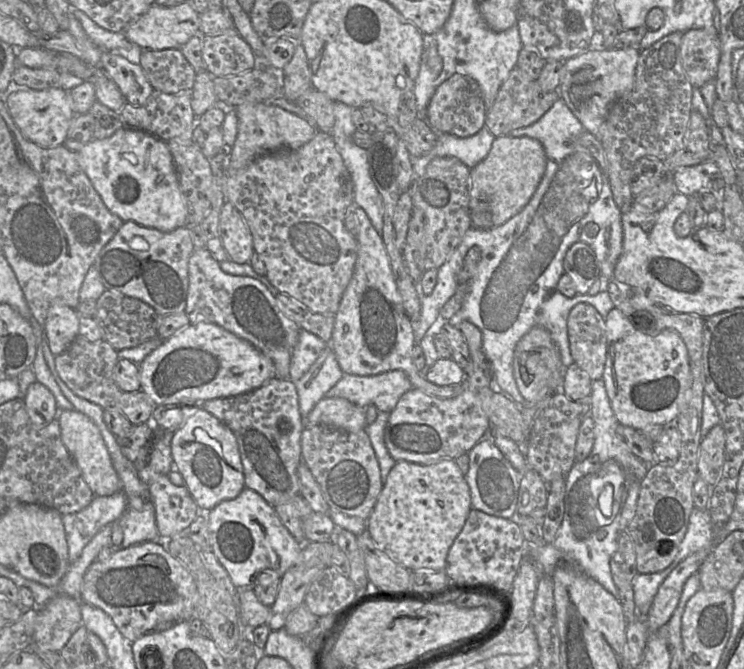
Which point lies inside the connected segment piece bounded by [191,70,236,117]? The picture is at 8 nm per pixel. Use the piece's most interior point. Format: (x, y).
(203, 97)

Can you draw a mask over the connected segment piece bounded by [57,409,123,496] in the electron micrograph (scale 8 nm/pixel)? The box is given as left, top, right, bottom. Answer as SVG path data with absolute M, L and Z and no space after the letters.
M75 410L59 411L61 440L81 471L82 477L94 496L111 496L123 490L123 485L105 445L101 432L85 414Z

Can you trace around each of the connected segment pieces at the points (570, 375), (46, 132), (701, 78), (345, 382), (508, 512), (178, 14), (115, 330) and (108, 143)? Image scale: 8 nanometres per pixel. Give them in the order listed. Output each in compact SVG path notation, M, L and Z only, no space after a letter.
M588 303L575 305L567 321L569 348L574 363L566 367L561 390L571 400L588 398L592 392L592 382L601 379L607 358L607 336L605 320Z
M15 84L4 96L9 114L26 139L44 148L64 145L68 128L75 116L68 91L63 88L33 90L28 86Z
M715 27L684 32L681 59L692 86L701 88L709 80L715 79L720 60L720 40Z
M393 370L378 375L356 376L343 374L343 377L326 394L328 398L344 398L352 404L364 408L369 404L375 405L380 412L391 412L400 397L412 387L408 377L401 370Z
M492 439L480 441L468 452L469 470L465 475L470 488L472 509L496 517L513 519L516 516L520 486L519 473L498 449Z
M182 2L175 6L166 6L153 4L148 10L131 22L124 31L125 37L132 43L137 44L142 49L162 50L162 49L180 49L192 36L199 33L200 14L198 14L191 2Z
M106 289L97 300L94 319L102 329L103 340L119 351L136 347L155 338L159 317L156 311L145 302L128 297L118 291Z
M121 127L110 137L92 139L77 153L79 165L105 206L124 222L134 221L141 226L155 228L162 232L187 226L186 200L181 193L173 157L166 141L139 129Z

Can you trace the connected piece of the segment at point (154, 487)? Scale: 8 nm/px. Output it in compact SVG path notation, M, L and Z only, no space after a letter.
M167 475L154 476L148 490L162 539L171 539L180 532L186 532L201 512L188 488L172 484Z

